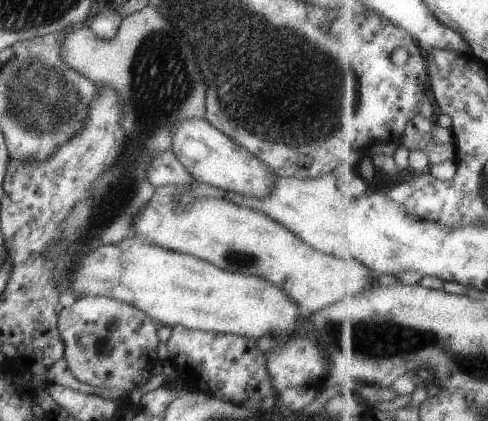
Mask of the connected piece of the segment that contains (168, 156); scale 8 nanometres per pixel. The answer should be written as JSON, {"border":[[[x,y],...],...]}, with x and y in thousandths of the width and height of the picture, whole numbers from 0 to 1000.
{"border":[[[336,356],[311,375],[311,385],[299,404],[299,423],[318,447],[342,437],[385,442],[400,430],[365,373],[348,356]]]}

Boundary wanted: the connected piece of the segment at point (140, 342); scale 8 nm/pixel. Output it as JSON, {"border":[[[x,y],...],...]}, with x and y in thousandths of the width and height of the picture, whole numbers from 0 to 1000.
{"border":[[[207,703],[156,710],[139,729],[129,729],[117,760],[121,796],[131,819],[129,848],[143,884],[164,907],[207,924],[254,924],[264,933],[291,922],[307,903],[314,891],[311,879],[328,855],[320,838],[328,817],[326,774],[318,760],[279,727]]]}

